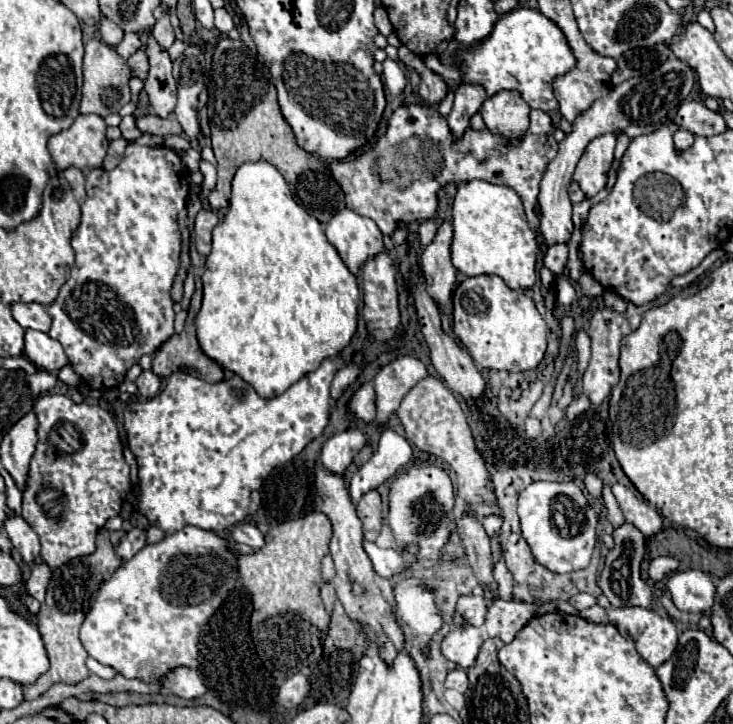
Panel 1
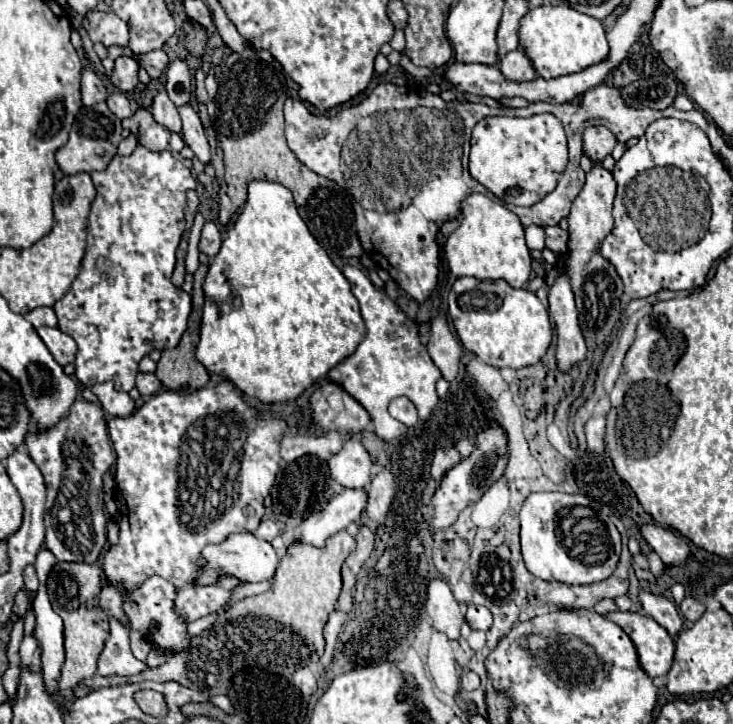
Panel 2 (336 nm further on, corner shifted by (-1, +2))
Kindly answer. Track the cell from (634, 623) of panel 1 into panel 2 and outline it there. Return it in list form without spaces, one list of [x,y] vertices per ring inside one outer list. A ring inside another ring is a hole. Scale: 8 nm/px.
[[[611,611],[605,615],[605,619],[617,623],[631,637],[639,653],[639,663],[649,677],[665,675],[671,669],[675,643],[655,619],[631,611]]]

